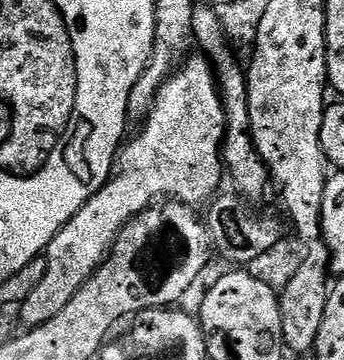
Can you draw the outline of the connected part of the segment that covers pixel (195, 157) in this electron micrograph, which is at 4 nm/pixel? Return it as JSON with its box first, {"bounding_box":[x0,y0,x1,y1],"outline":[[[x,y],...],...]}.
{"bounding_box":[21,54,225,329],"outline":[[[194,54],[174,76],[172,73],[166,79],[157,89],[143,123],[138,136],[130,135],[122,143],[115,157],[115,171],[106,184],[94,192],[49,244],[43,256],[45,273],[21,304],[21,320],[26,329],[51,322],[71,302],[74,294],[100,268],[121,227],[138,213],[162,198],[198,206],[218,195],[221,176],[223,180],[225,107],[221,104],[213,69],[204,56]]]}

